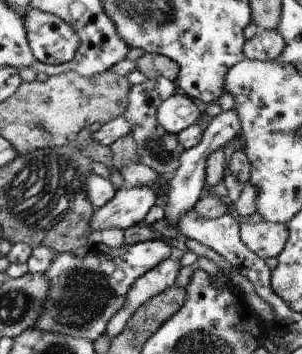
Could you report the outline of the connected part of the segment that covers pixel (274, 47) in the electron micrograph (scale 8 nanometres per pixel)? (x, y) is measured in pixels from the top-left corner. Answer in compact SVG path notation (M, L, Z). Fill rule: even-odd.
M259 30L243 46L246 59L255 61L276 61L286 46L283 36L276 30Z

